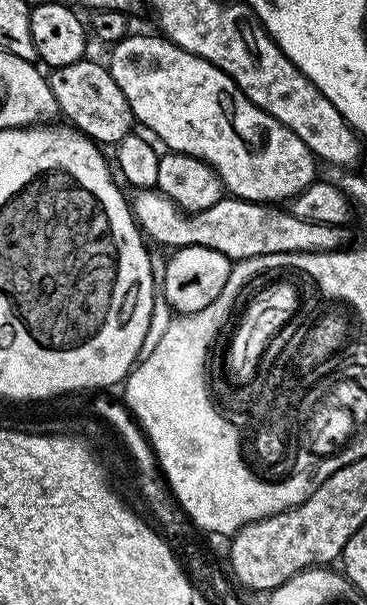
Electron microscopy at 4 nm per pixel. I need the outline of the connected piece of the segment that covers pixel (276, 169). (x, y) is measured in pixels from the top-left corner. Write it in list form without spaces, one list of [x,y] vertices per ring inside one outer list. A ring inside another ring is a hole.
[[[127,34],[121,41],[115,43],[109,49],[110,60],[108,59],[108,67],[112,78],[116,78],[116,86],[120,86],[120,90],[124,90],[124,98],[128,98],[128,106],[132,106],[132,114],[135,121],[139,125],[142,124],[147,128],[147,133],[155,132],[160,139],[167,145],[165,146],[171,152],[183,152],[189,156],[200,158],[208,166],[212,166],[212,170],[216,170],[216,174],[222,179],[223,189],[231,197],[239,200],[250,200],[254,204],[268,204],[271,206],[281,205],[283,202],[289,202],[294,199],[296,194],[303,192],[307,186],[316,178],[314,172],[314,164],[316,165],[316,157],[310,151],[309,146],[304,143],[296,134],[292,134],[292,130],[288,130],[288,126],[281,124],[276,118],[272,118],[264,110],[260,110],[260,106],[256,106],[249,100],[240,90],[240,86],[236,86],[236,82],[232,82],[232,78],[228,78],[228,74],[224,74],[224,70],[220,70],[216,66],[212,66],[212,62],[208,62],[204,58],[200,58],[196,54],[188,54],[188,50],[184,50],[180,46],[176,46],[165,36],[161,34],[153,34],[154,36],[134,36]]]

